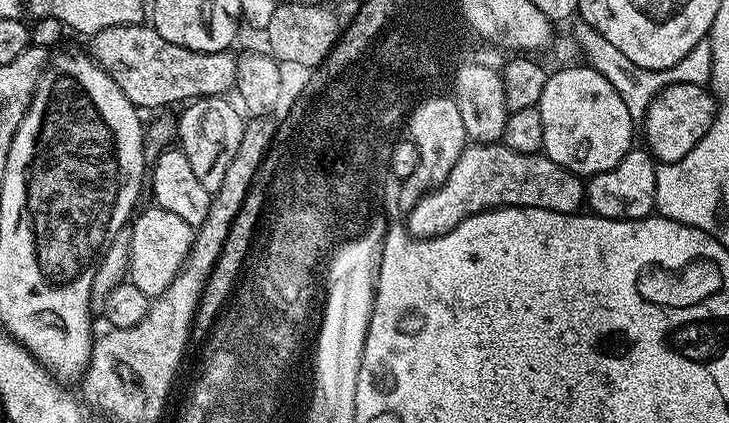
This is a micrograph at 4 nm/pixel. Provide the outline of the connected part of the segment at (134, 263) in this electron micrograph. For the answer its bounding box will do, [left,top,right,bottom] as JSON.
[127,206,194,298]

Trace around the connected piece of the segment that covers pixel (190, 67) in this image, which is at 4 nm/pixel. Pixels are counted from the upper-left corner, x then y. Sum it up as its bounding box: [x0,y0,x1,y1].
[90,23,238,110]

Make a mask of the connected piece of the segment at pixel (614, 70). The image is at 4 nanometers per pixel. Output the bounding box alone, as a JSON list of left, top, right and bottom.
[572,23,713,121]

